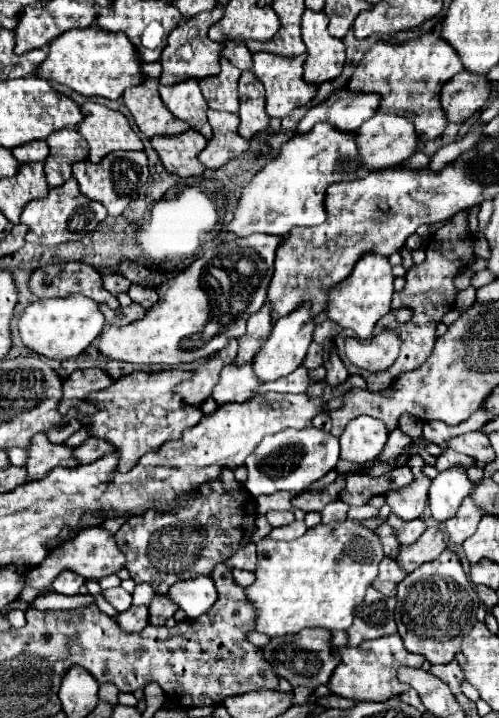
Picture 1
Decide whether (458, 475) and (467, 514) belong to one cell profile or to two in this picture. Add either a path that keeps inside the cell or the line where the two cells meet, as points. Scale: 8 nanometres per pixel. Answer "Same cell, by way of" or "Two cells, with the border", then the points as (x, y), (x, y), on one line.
Two cells, with the border (441, 526), (444, 521), (456, 515), (462, 501), (470, 496)

